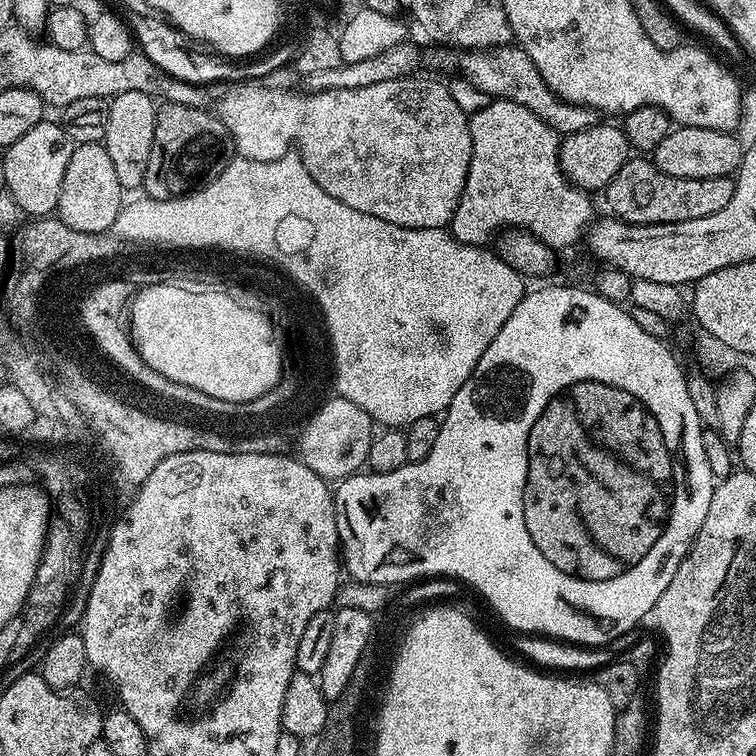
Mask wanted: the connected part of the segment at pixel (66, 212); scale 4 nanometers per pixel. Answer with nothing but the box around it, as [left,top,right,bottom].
[55,143,126,232]

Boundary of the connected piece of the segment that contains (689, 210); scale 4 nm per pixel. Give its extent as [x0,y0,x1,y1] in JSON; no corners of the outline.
[606,158,735,224]

